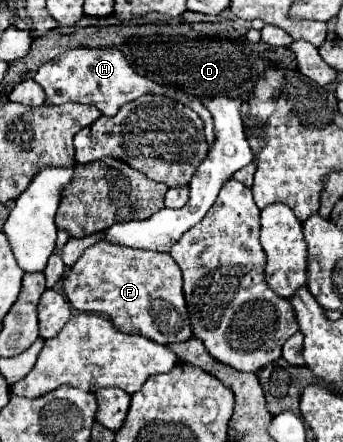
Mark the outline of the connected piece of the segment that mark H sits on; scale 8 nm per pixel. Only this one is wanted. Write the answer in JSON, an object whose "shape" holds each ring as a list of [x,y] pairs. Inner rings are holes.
{"shape":[[[72,47],[64,53],[60,53],[56,59],[44,63],[40,67],[40,71],[36,71],[34,81],[44,89],[46,93],[46,101],[52,105],[62,105],[66,101],[80,101],[80,103],[90,103],[96,105],[104,115],[114,117],[118,113],[118,109],[132,101],[138,99],[144,93],[162,93],[168,97],[178,97],[178,101],[186,103],[190,109],[194,109],[202,121],[204,121],[204,129],[206,129],[206,141],[208,145],[214,143],[214,129],[212,129],[212,117],[210,113],[202,107],[202,103],[198,103],[196,99],[190,101],[184,93],[176,93],[168,87],[156,85],[154,81],[140,77],[124,59],[120,49],[110,49],[110,47]]]}

